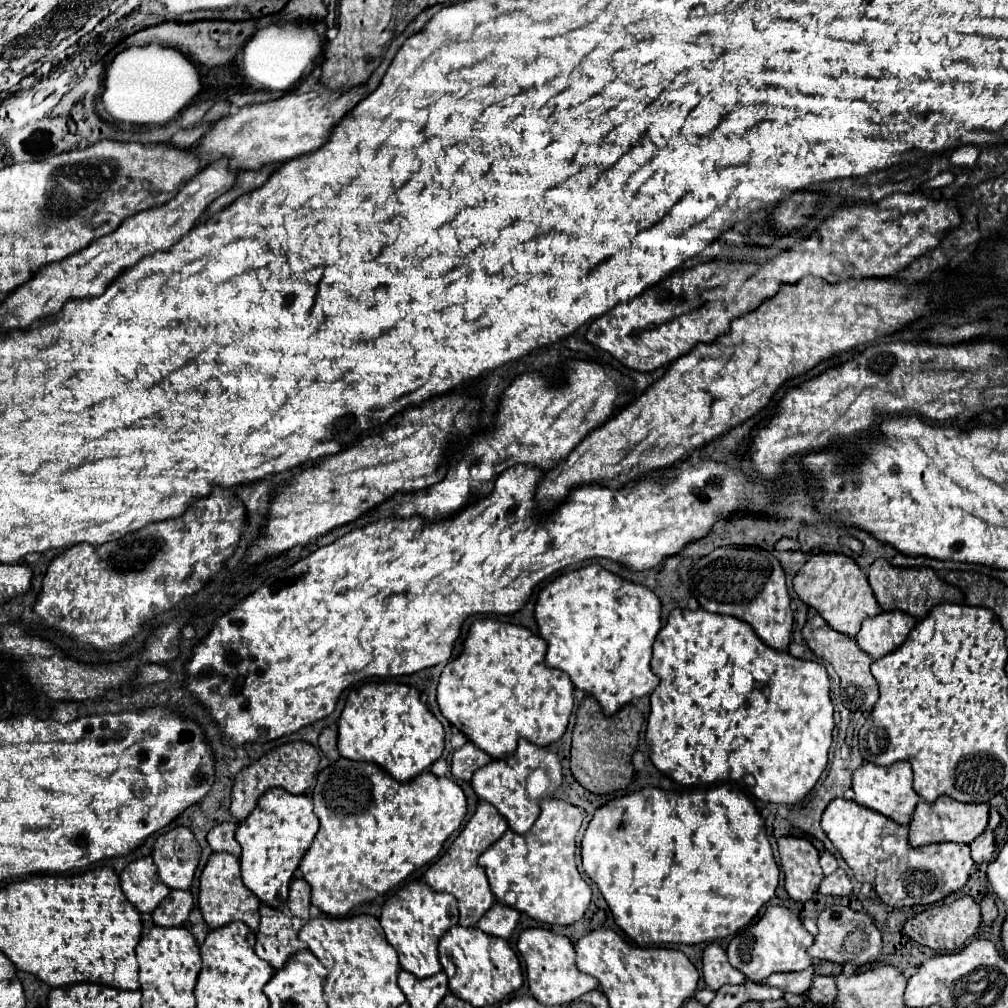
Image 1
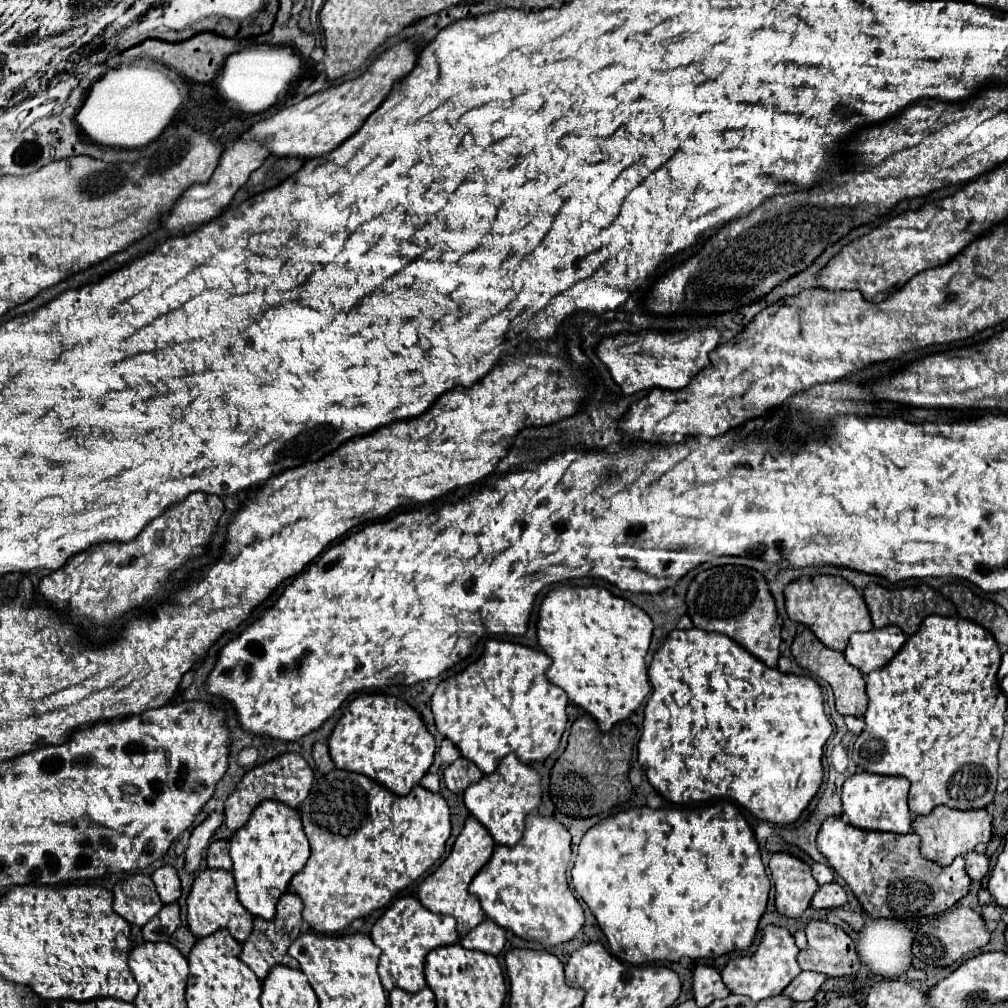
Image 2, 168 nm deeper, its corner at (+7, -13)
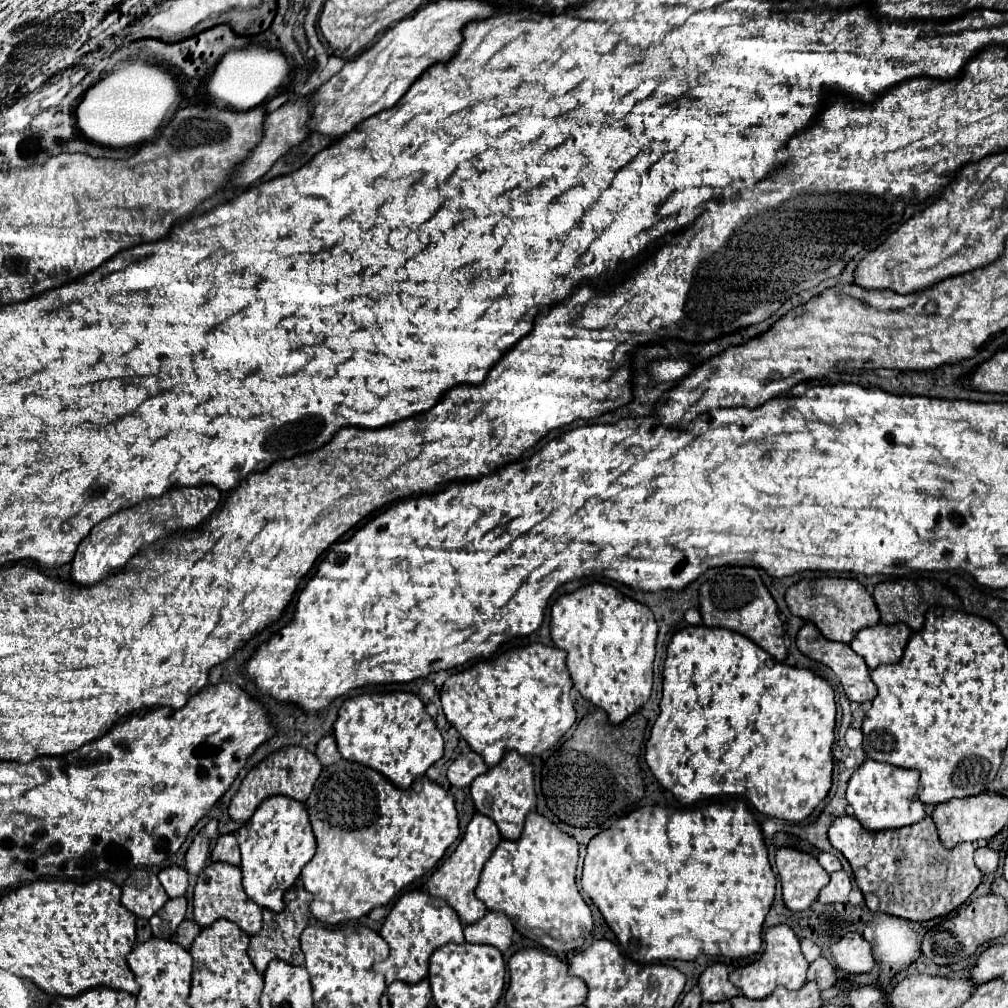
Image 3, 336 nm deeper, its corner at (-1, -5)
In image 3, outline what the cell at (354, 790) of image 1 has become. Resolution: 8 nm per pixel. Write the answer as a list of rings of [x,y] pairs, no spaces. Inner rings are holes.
[[[341,760],[333,766],[327,766],[323,768],[323,774],[321,778],[317,780],[309,800],[305,802],[305,806],[309,804],[309,820],[311,820],[311,826],[313,826],[313,834],[317,838],[317,852],[315,856],[311,858],[311,862],[303,868],[301,872],[301,880],[303,880],[303,886],[305,890],[309,890],[315,900],[311,904],[311,910],[313,910],[313,916],[321,922],[327,922],[327,924],[339,924],[339,922],[347,922],[347,920],[357,920],[361,918],[363,914],[369,914],[369,910],[377,908],[377,906],[385,906],[389,904],[407,884],[411,884],[413,880],[417,880],[419,876],[423,876],[425,872],[433,870],[437,866],[437,862],[445,856],[445,850],[457,840],[459,836],[459,820],[457,820],[457,810],[455,810],[455,802],[453,798],[449,796],[449,792],[445,788],[441,788],[439,784],[431,782],[427,776],[421,776],[417,778],[407,790],[401,790],[397,788],[393,782],[389,782],[385,776],[381,776],[377,770],[373,768],[367,768],[363,764],[357,764],[357,762],[349,762],[349,760]]]

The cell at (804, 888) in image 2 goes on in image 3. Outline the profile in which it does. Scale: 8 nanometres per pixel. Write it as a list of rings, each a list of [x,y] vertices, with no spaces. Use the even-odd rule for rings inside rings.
[[[779,848],[775,866],[781,876],[785,906],[793,912],[807,910],[829,882],[829,874],[821,868],[817,858],[795,848]]]

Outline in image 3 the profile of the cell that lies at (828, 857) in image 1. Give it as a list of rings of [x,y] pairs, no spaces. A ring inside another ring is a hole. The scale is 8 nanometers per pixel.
[[[821,854],[821,856],[819,856],[819,864],[821,864],[829,874],[841,870],[841,862],[839,862],[839,858],[833,856],[833,854]]]

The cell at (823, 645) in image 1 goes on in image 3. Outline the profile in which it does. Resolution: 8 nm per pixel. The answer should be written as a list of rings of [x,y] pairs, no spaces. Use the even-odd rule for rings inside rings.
[[[807,622],[807,624],[799,630],[799,634],[797,634],[797,648],[799,648],[801,654],[809,656],[811,660],[817,660],[817,662],[823,662],[825,666],[829,666],[829,668],[835,672],[835,676],[839,678],[839,682],[841,682],[841,686],[845,688],[845,694],[847,694],[847,698],[849,698],[851,702],[863,704],[863,702],[871,702],[871,700],[877,696],[877,688],[875,688],[873,680],[871,680],[871,670],[869,670],[869,666],[865,664],[865,660],[863,660],[859,654],[855,654],[855,652],[851,650],[849,644],[839,644],[839,642],[827,640],[827,638],[817,630],[815,624]]]

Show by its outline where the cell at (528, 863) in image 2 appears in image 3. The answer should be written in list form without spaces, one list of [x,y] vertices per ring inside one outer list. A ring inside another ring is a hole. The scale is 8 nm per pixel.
[[[533,810],[527,814],[523,834],[517,840],[503,840],[487,860],[475,894],[489,910],[507,914],[523,936],[541,946],[555,952],[581,948],[593,928],[593,916],[577,890],[577,860],[577,840]]]

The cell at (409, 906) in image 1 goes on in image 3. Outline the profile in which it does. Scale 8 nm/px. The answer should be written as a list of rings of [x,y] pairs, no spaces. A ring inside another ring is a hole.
[[[411,890],[401,894],[401,898],[391,908],[389,916],[381,926],[381,938],[389,944],[389,958],[385,960],[385,978],[387,984],[401,980],[409,984],[417,984],[429,974],[429,958],[435,948],[449,942],[465,942],[463,938],[463,922],[455,914],[453,908],[447,906],[445,900],[433,898],[423,890]]]

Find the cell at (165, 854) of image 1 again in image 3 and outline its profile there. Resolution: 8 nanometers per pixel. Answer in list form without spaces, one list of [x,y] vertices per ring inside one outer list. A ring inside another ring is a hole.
[[[167,866],[159,872],[159,882],[163,884],[169,898],[183,896],[187,892],[187,872],[179,866]]]

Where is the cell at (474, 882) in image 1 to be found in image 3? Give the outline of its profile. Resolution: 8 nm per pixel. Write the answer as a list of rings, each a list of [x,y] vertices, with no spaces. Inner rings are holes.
[[[475,814],[471,818],[459,846],[455,848],[455,852],[449,858],[445,858],[445,862],[437,868],[437,872],[433,872],[427,880],[427,892],[435,898],[443,898],[459,914],[463,924],[473,924],[487,914],[485,904],[475,896],[475,888],[477,888],[479,874],[481,874],[485,862],[491,858],[491,854],[495,852],[499,842],[501,842],[501,834],[499,834],[497,824],[483,814]]]

